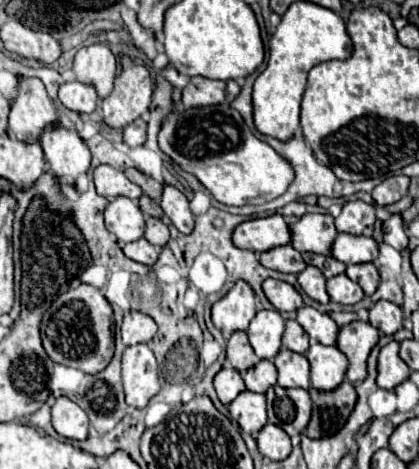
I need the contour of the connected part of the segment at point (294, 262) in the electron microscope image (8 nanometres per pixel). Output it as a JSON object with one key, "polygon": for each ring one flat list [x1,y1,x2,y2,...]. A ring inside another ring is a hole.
{"polygon":[[284,245,284,247,276,247,272,251,260,253,260,263,266,269,274,269,274,271,282,271,282,273,294,273,294,275,298,275,306,267,302,255,292,245]]}

